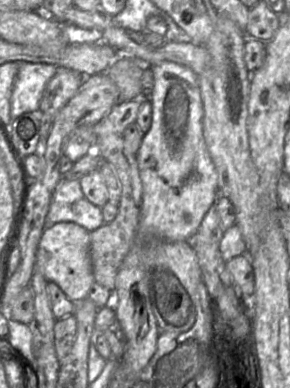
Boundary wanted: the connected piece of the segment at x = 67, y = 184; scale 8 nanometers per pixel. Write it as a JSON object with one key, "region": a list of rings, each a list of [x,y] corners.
{"region":[[[61,178],[52,194],[47,213],[47,225],[71,221],[92,232],[104,224],[101,208],[85,197],[79,180]]]}

